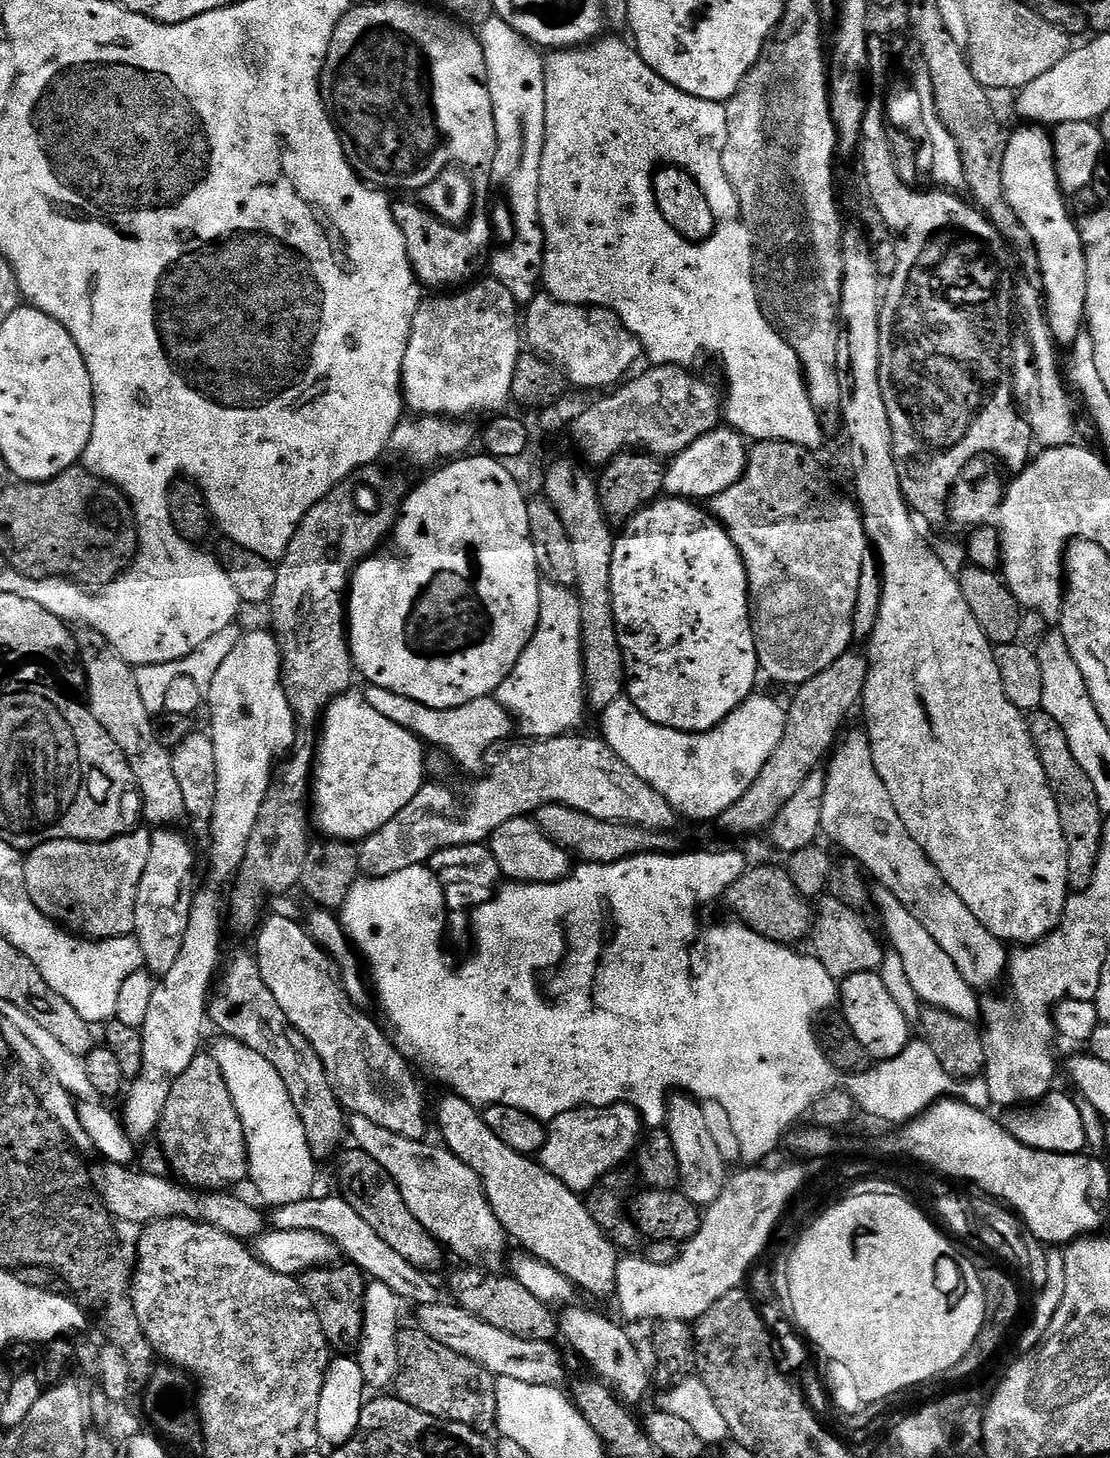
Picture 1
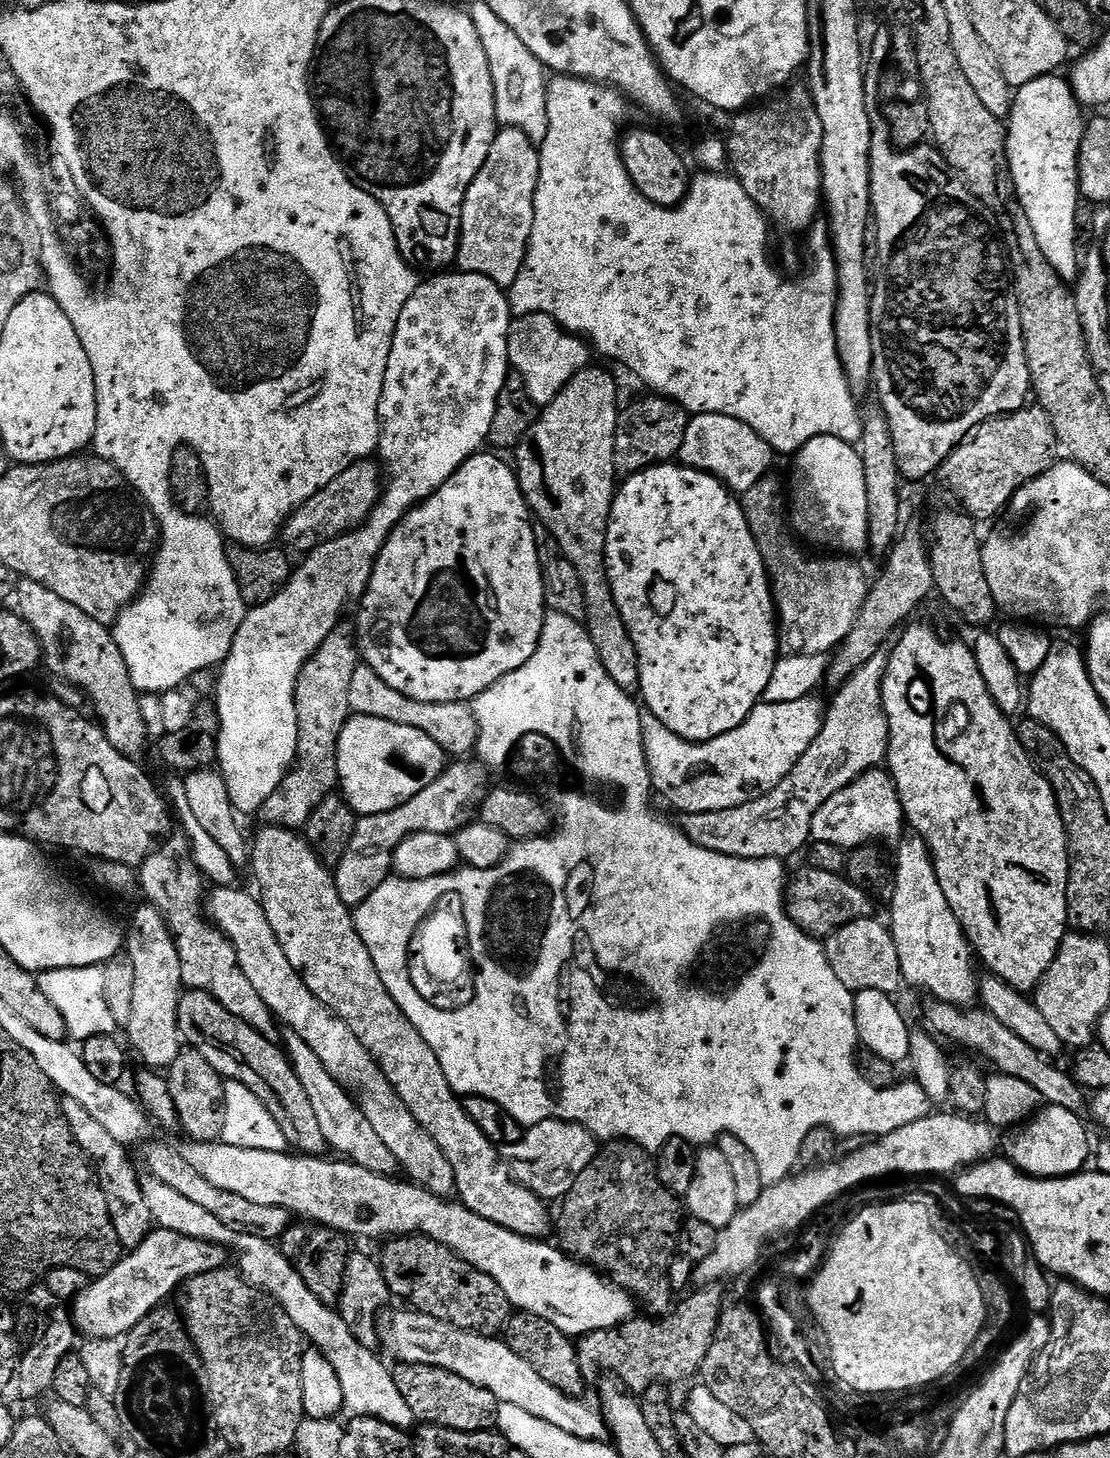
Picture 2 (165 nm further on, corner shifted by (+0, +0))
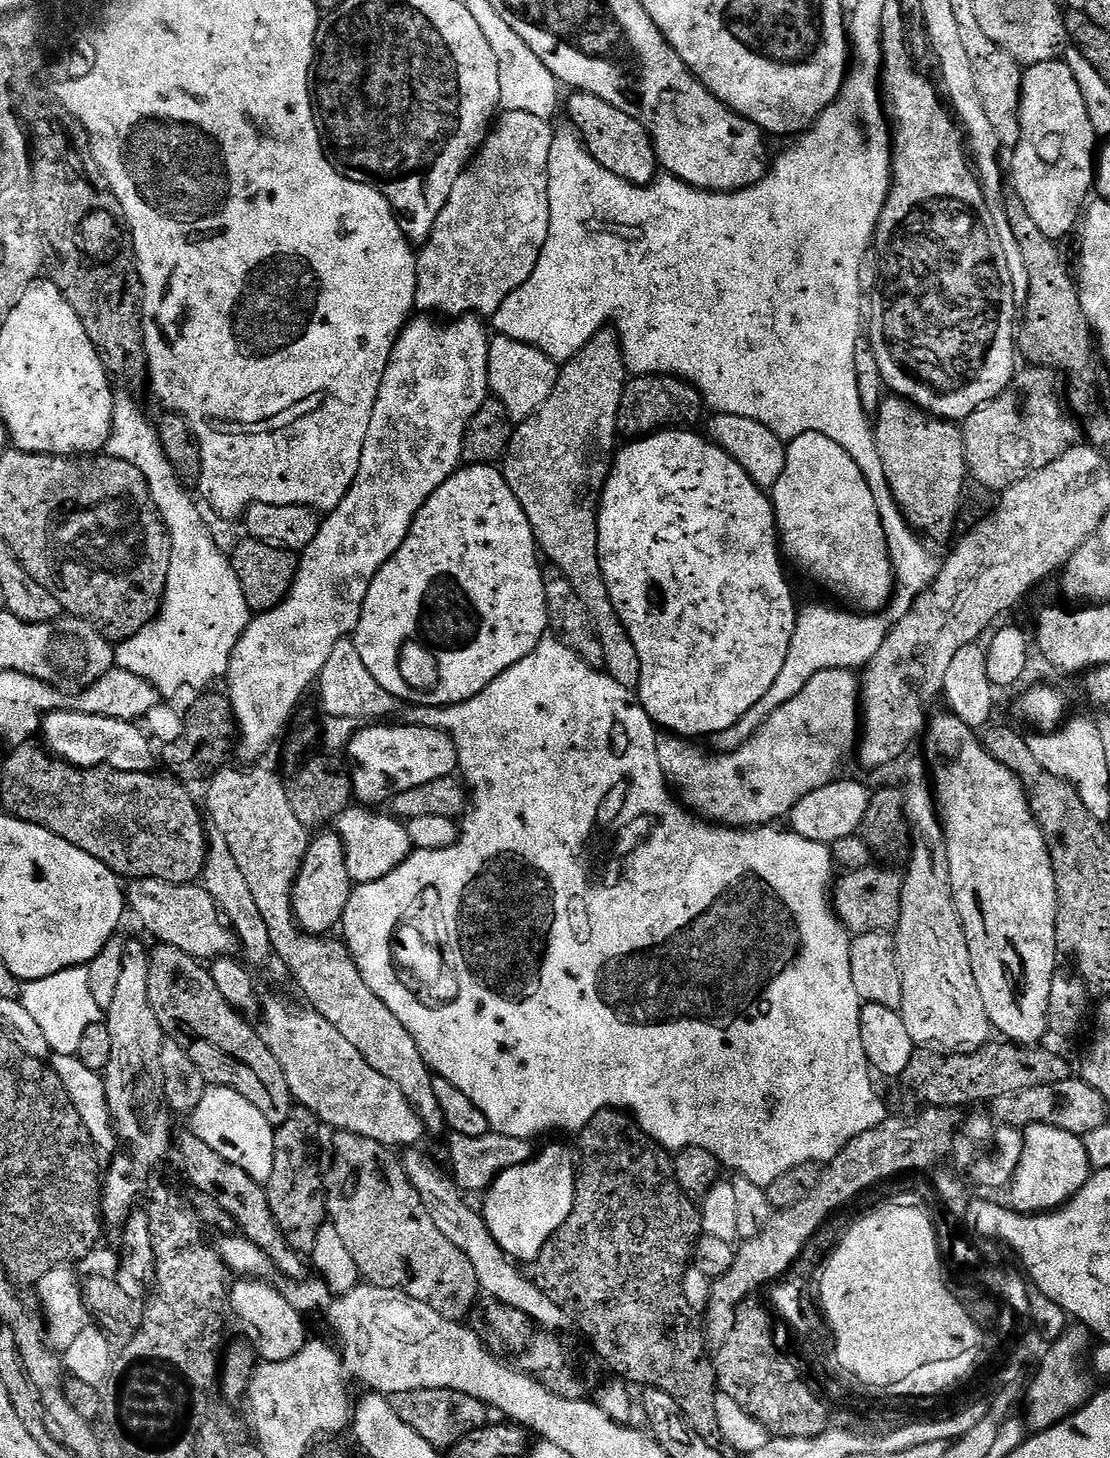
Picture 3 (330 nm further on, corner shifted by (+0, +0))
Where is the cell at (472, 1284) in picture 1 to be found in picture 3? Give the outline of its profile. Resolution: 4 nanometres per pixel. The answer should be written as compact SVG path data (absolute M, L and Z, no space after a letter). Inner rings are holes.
M333 1131L331 1135L332 1161L326 1164L326 1171L324 1172L324 1191L328 1202L328 1220L334 1226L334 1229L338 1230L338 1235L342 1238L351 1257L354 1258L361 1277L369 1284L377 1284L383 1288L397 1288L399 1292L405 1292L410 1298L418 1298L418 1302L426 1302L426 1306L430 1306L430 1310L438 1310L438 1314L442 1314L447 1320L463 1321L471 1313L472 1309L477 1306L478 1298L476 1296L479 1297L481 1295L478 1274L474 1274L474 1266L470 1266L470 1258L466 1258L466 1254L462 1254L462 1250L458 1250L458 1246L454 1246L454 1242L450 1242L450 1238L446 1238L446 1234L442 1234L442 1230L438 1230L434 1218L430 1218L430 1214L426 1210L418 1190L410 1182L401 1157L393 1149L382 1146L378 1142L370 1142L370 1138L362 1138L358 1134Z

